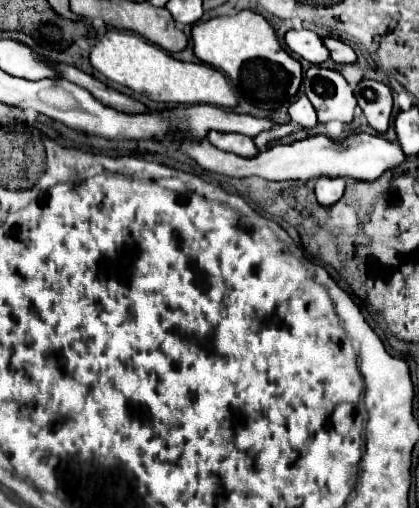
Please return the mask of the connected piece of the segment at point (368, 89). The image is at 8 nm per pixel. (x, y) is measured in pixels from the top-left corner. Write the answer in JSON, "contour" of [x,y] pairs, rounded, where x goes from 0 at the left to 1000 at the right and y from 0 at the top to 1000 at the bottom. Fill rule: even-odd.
{"contour":[[[862,157],[842,181],[881,248],[914,264],[928,248],[928,228],[938,213],[928,169],[895,157]]]}

